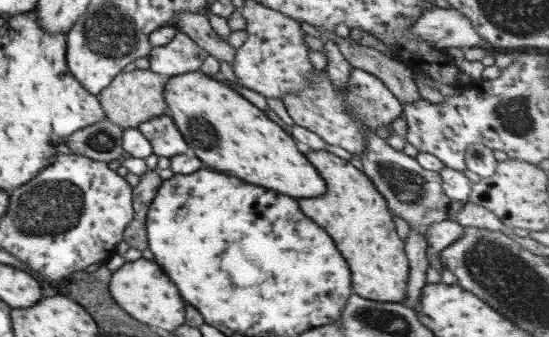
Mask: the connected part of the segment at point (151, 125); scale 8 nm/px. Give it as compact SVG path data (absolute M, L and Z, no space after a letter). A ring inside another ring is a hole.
M167 113L142 122L136 129L147 139L155 156L171 158L187 150L181 134Z

